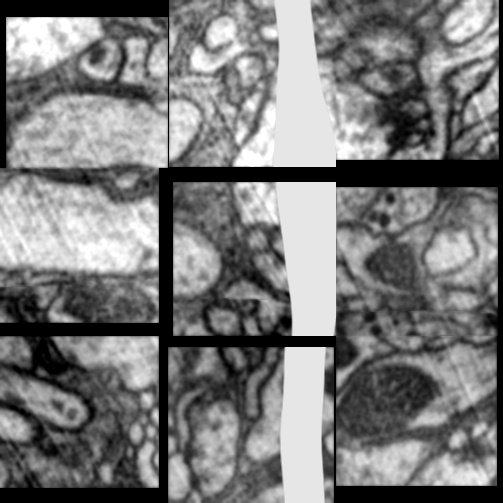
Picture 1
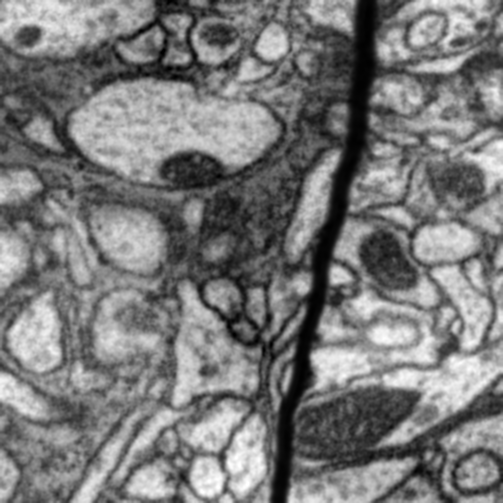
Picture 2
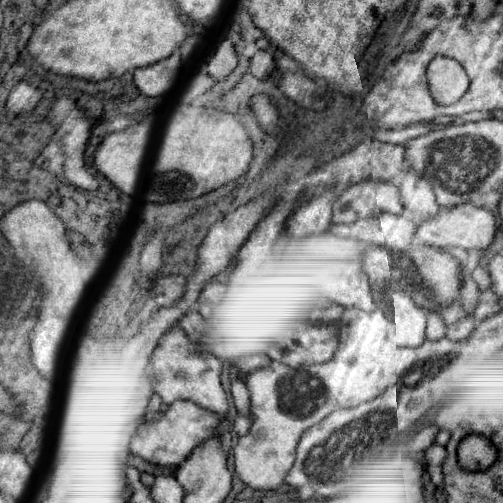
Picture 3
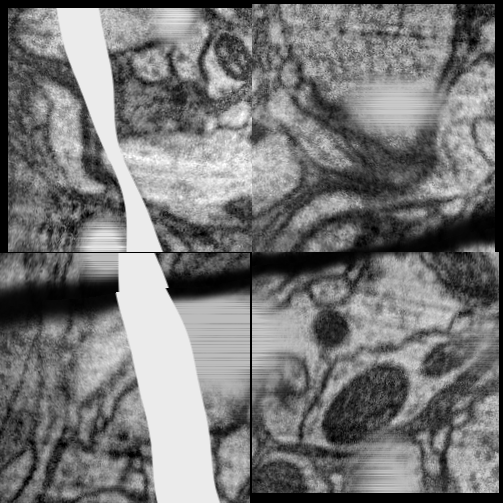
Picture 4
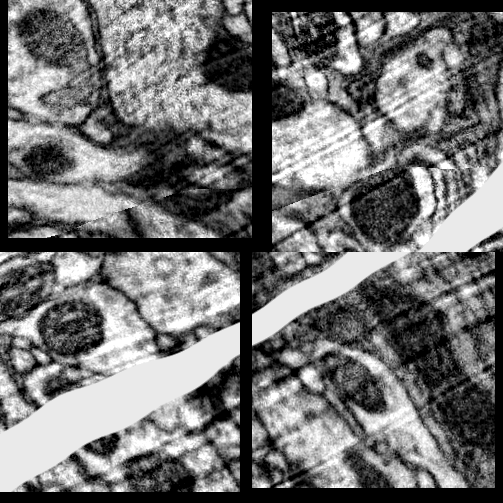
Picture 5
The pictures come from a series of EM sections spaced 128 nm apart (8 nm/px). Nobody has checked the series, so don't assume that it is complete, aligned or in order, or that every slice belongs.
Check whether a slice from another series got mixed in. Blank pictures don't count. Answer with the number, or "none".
none

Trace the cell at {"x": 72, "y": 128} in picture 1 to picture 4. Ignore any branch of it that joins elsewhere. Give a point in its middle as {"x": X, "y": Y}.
{"x": 238, "y": 177}

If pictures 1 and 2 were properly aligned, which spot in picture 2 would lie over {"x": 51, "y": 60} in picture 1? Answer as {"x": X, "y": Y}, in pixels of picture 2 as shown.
{"x": 89, "y": 42}

